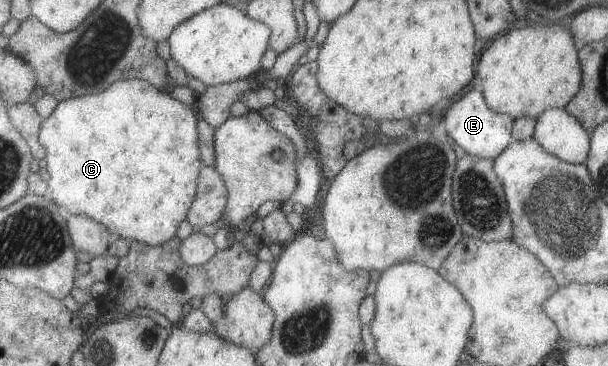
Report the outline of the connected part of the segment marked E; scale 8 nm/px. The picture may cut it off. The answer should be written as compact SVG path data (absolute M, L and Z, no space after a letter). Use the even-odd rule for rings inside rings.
M479 87L456 100L444 116L447 133L454 142L464 148L466 154L474 154L478 158L495 159L513 141L512 131L514 119L510 115L495 113L485 101Z

